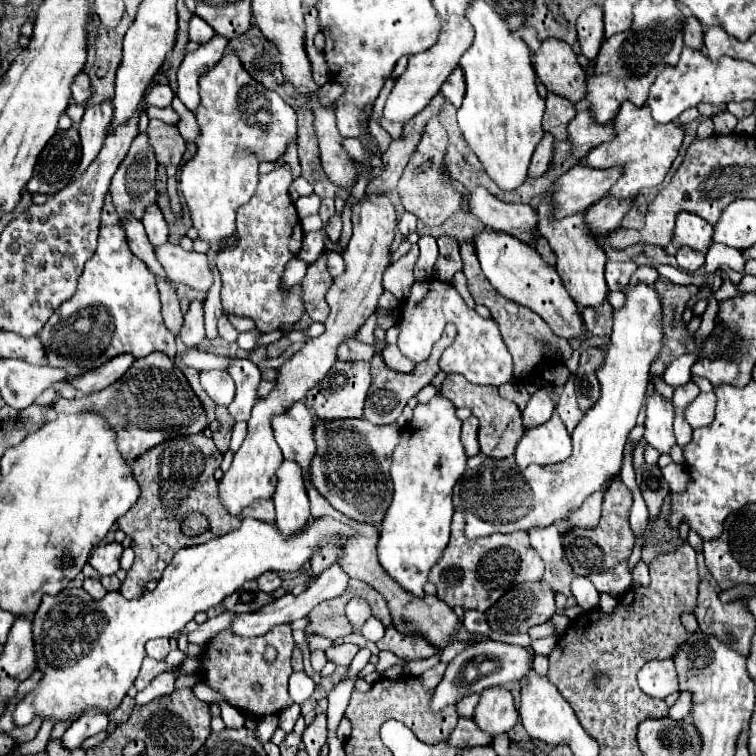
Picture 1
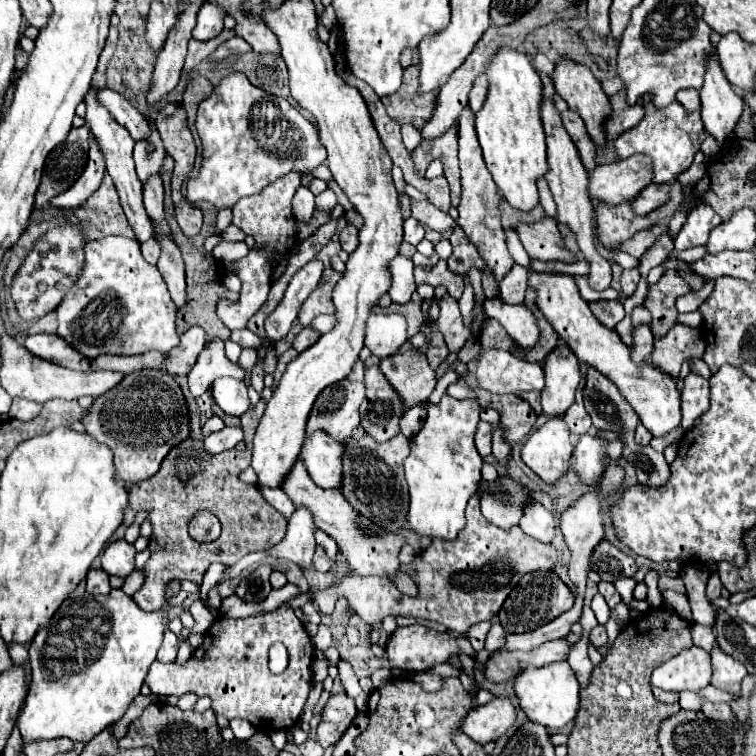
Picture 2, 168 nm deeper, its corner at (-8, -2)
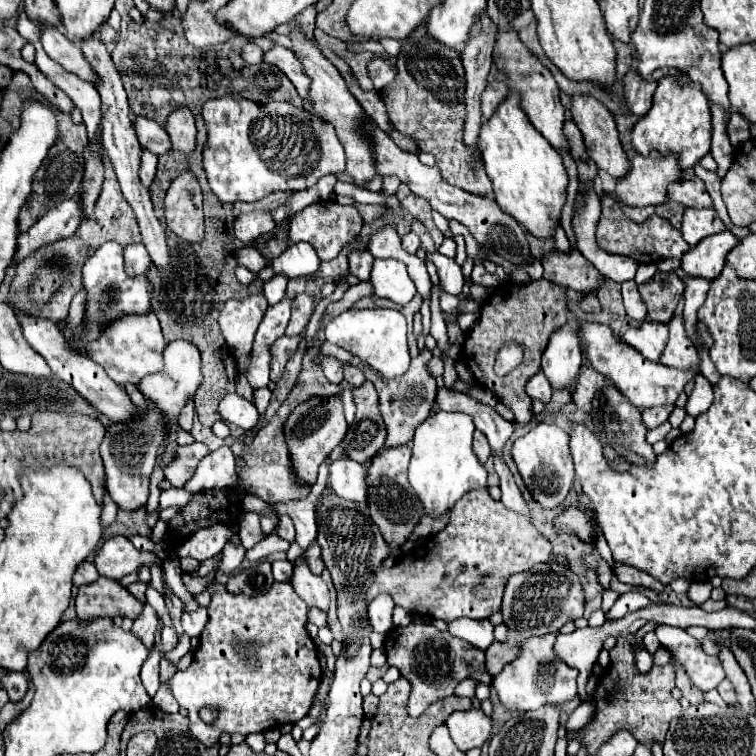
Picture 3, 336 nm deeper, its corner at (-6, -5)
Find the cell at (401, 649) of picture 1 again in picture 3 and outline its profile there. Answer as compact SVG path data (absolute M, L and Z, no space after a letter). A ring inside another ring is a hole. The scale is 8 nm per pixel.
M410 624L406 628L392 628L384 640L388 664L398 668L400 674L412 684L408 700L410 716L420 716L432 702L450 696L456 684L464 678L478 678L482 684L490 684L492 676L486 674L484 652L466 640L454 638L448 632L440 632L432 624Z

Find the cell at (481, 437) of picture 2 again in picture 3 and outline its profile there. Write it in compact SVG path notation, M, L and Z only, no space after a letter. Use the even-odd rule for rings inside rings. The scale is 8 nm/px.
M480 430L474 432L474 454L478 456L480 462L486 462L490 458L490 454L492 454L492 450L488 446L488 440Z

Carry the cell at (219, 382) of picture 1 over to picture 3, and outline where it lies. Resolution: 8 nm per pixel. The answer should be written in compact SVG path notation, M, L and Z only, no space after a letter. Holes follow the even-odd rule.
M236 392L226 394L222 398L222 402L218 404L218 412L226 422L236 424L236 426L240 426L244 430L250 430L250 428L254 428L258 424L256 406L250 400L246 400L240 394L236 394Z

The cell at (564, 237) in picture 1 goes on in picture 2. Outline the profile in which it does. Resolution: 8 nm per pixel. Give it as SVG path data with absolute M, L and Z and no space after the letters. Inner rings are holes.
M540 75L540 77L542 77L542 87L544 87L540 117L542 117L542 125L544 125L544 133L546 133L548 165L550 165L550 171L546 173L546 181L548 181L548 187L550 187L552 195L554 195L556 207L558 207L558 223L568 225L576 233L580 251L582 251L584 259L590 261L590 275L588 275L590 287L596 289L596 291L604 291L604 289L610 287L612 271L610 271L610 263L606 259L602 259L596 253L596 249L594 249L594 235L596 235L596 223L594 221L596 221L596 215L594 215L592 199L588 195L588 173L584 171L584 165L582 165L580 155L578 155L578 149L572 143L570 135L564 131L560 113L554 107L554 95L556 95L556 91L554 91L552 79L548 75Z

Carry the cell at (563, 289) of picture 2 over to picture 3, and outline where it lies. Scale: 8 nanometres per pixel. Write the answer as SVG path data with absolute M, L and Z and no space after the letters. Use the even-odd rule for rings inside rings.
M596 322L580 324L578 338L592 368L604 374L606 380L612 382L620 390L620 394L624 394L628 402L638 410L656 408L656 406L674 406L684 384L696 376L694 372L682 372L676 368L668 368L660 362L646 360L638 350L634 350L632 346L624 344L618 336L614 336L612 330L604 324L596 324Z

